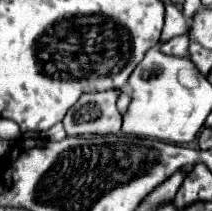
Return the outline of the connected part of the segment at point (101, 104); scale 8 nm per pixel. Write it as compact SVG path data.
M119 91L83 93L63 117L67 135L119 135L121 113L115 107L117 93Z

